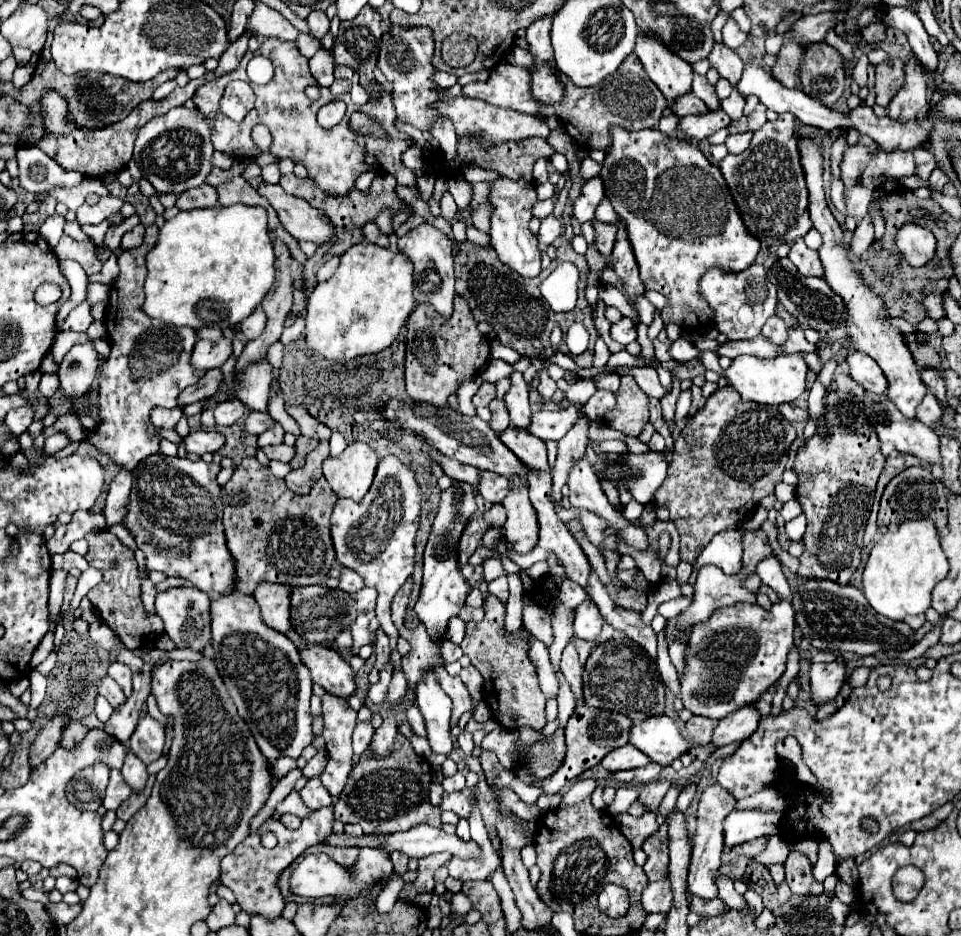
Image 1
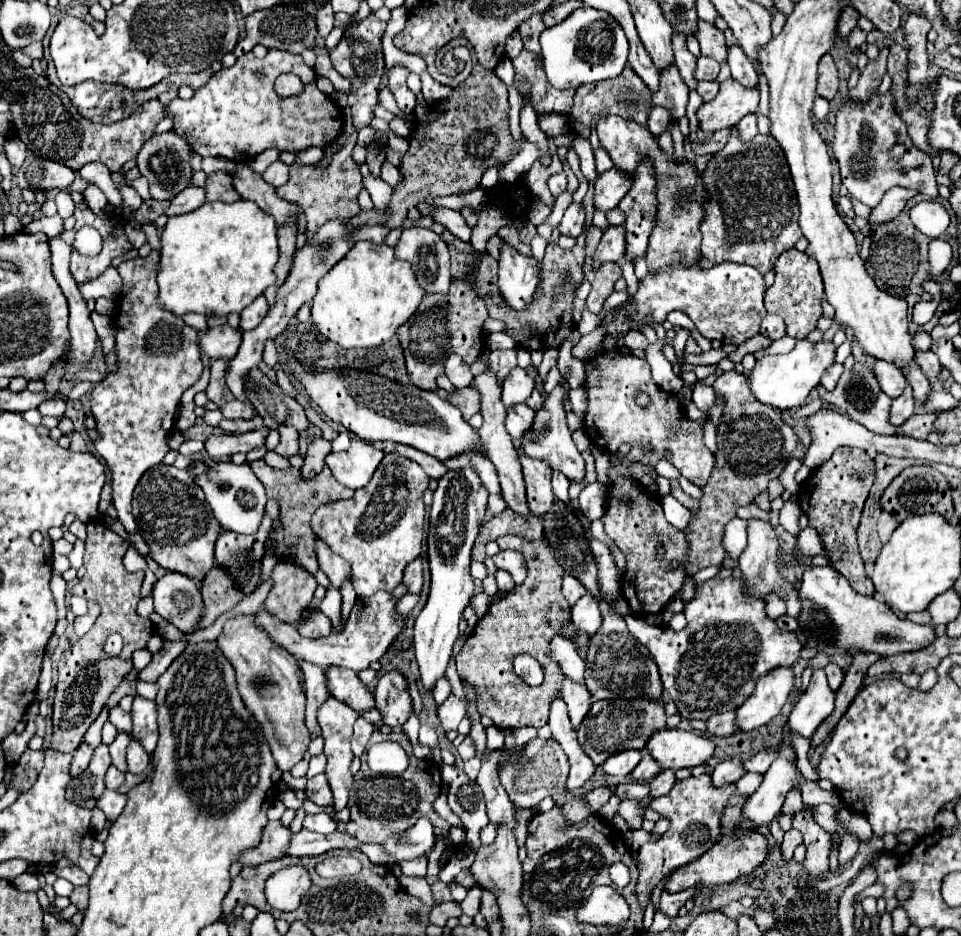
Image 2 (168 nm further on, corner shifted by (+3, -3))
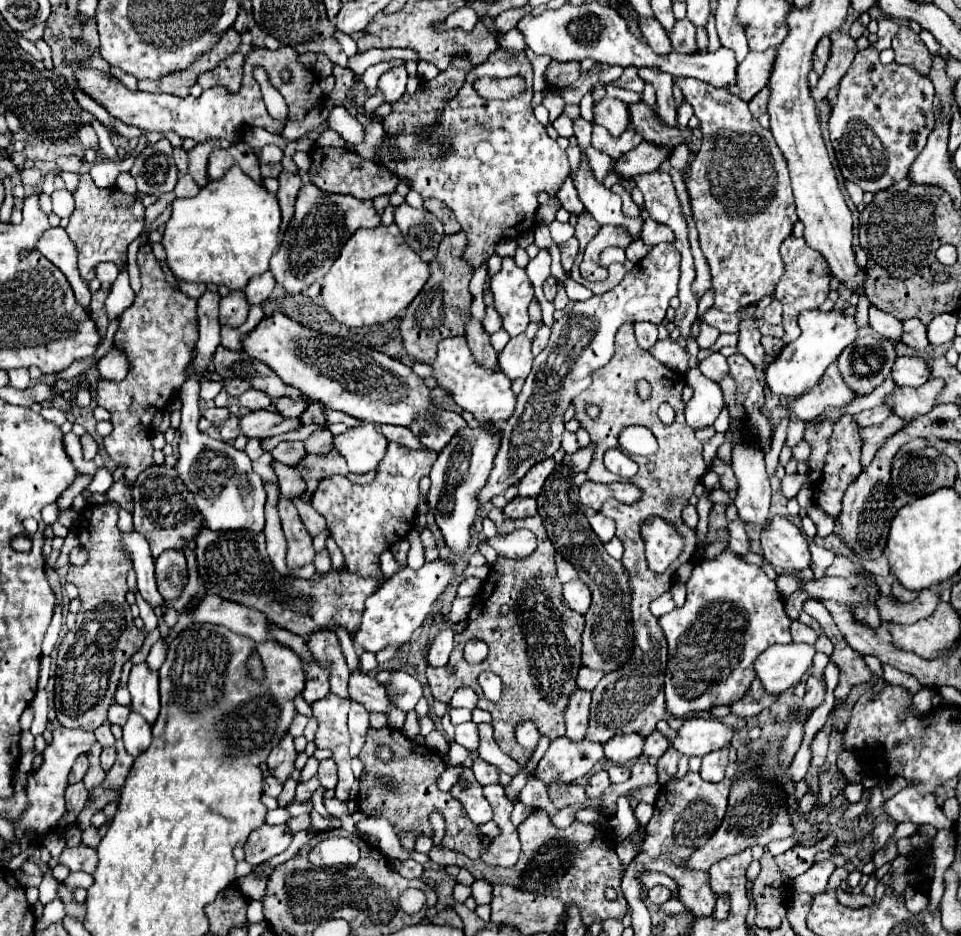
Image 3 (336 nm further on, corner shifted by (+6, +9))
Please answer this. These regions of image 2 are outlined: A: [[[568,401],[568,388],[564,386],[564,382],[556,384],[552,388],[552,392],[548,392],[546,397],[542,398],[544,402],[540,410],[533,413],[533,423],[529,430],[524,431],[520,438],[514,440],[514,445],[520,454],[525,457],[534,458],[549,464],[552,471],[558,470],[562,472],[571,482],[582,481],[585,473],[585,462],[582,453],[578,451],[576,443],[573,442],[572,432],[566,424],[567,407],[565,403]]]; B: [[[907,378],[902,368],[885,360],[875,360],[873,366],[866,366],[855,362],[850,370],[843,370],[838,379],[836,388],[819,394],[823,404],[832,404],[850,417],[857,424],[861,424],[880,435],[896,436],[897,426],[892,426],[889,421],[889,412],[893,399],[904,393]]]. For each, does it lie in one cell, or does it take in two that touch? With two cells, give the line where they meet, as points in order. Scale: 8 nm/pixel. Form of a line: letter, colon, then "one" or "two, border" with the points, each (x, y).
A: one
B: two, border (873, 366), (872, 368), (881, 389), (892, 399)

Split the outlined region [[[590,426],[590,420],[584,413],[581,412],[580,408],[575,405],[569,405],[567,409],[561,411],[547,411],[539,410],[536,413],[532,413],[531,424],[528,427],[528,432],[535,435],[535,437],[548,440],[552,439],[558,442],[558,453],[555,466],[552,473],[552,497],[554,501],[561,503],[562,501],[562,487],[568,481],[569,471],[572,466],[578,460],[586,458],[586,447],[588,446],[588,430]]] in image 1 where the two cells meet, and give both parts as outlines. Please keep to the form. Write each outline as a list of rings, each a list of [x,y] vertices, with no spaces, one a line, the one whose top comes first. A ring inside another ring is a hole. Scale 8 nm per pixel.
[[[569,405],[561,411],[539,410],[532,413],[528,432],[539,439],[558,442],[578,422],[580,412],[580,408],[575,405]]]
[[[580,412],[580,418],[560,441],[558,441],[558,453],[552,473],[552,497],[554,501],[561,503],[562,487],[568,481],[569,471],[578,460],[586,458],[586,447],[588,446],[588,430],[590,420],[584,413]]]

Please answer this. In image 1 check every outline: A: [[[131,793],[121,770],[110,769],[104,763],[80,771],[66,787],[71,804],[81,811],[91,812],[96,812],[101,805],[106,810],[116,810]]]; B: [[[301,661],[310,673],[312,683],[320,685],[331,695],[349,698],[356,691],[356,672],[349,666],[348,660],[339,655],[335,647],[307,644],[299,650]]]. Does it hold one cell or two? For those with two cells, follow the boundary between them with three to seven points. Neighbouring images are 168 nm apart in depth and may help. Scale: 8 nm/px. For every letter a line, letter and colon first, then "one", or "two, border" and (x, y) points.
A: two, border (111, 769), (105, 787), (102, 804)
B: one

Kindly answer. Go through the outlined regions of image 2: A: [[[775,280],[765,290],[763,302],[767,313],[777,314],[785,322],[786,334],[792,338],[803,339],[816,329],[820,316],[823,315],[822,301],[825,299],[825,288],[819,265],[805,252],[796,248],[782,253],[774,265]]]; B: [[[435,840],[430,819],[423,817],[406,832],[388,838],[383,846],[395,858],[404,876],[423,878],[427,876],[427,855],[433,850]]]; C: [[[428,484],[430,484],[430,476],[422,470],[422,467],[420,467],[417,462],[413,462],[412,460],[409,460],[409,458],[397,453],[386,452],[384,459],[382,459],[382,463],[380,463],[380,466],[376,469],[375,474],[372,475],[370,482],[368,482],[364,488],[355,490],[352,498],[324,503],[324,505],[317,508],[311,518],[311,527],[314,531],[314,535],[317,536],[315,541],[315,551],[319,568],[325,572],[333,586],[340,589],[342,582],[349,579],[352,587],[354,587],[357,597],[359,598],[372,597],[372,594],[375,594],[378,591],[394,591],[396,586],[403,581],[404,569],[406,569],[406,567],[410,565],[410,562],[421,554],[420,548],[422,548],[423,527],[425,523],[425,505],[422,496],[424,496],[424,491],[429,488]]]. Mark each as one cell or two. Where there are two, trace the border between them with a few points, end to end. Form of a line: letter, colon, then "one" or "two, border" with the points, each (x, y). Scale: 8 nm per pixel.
A: one
B: two, border (426, 857), (421, 855), (414, 858), (401, 859), (396, 863)
C: two, border (317, 537), (348, 564), (349, 578)

